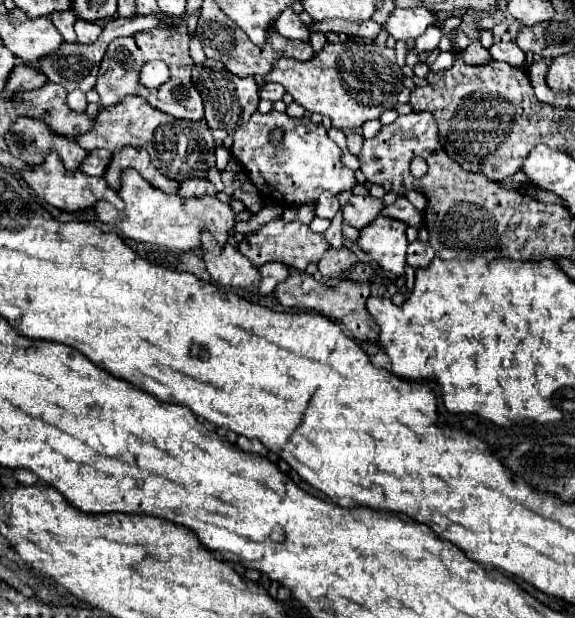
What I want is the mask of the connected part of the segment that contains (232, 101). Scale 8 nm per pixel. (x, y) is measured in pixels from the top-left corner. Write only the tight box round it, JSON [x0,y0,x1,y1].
[192,60,260,132]

